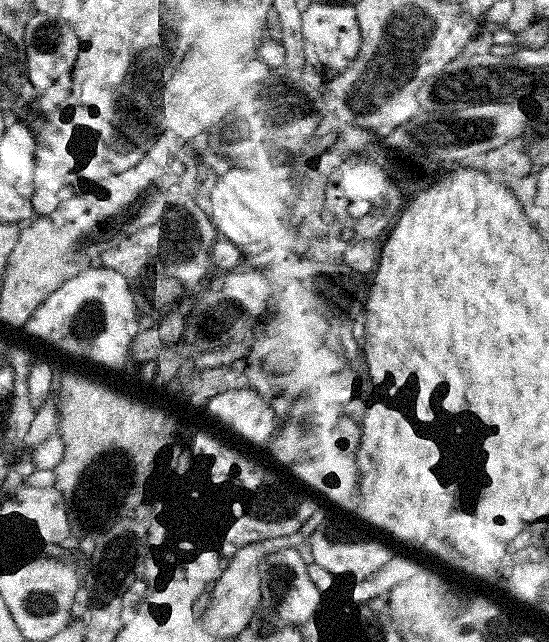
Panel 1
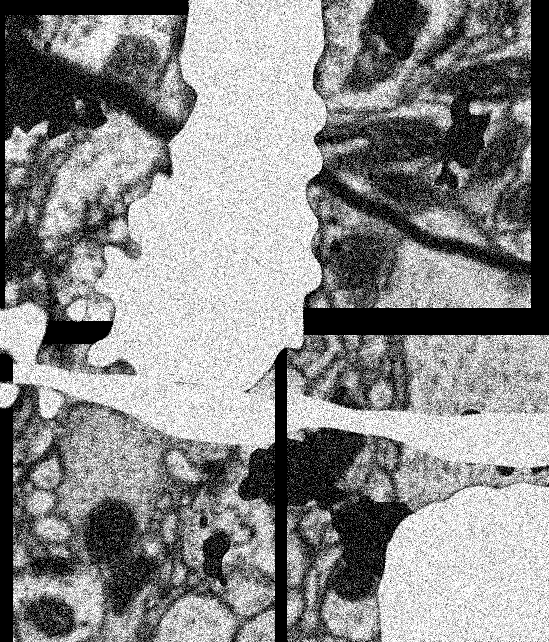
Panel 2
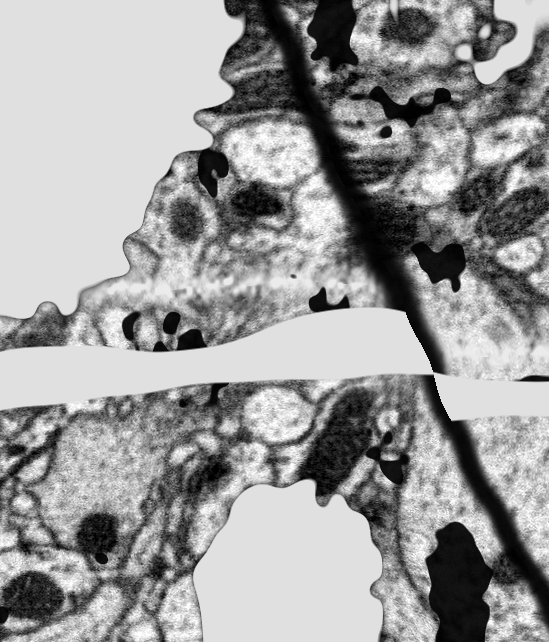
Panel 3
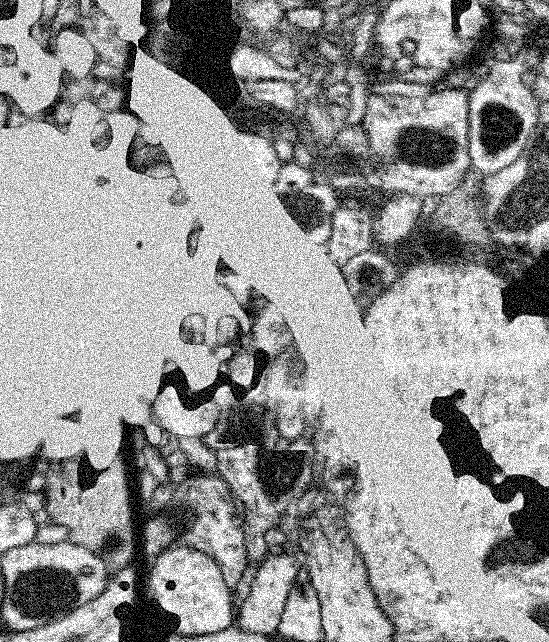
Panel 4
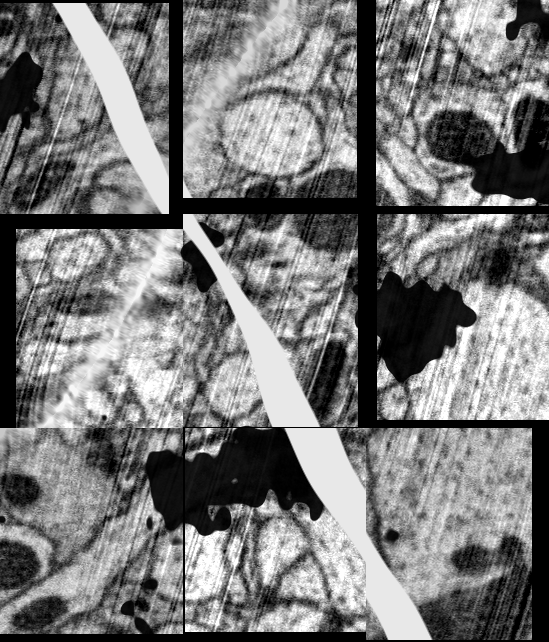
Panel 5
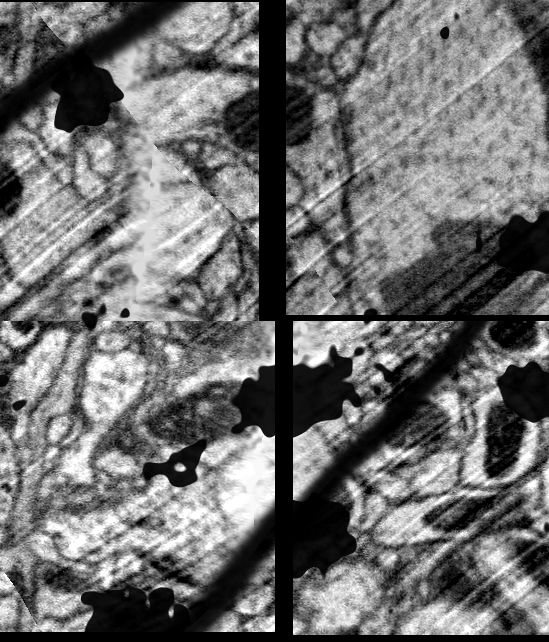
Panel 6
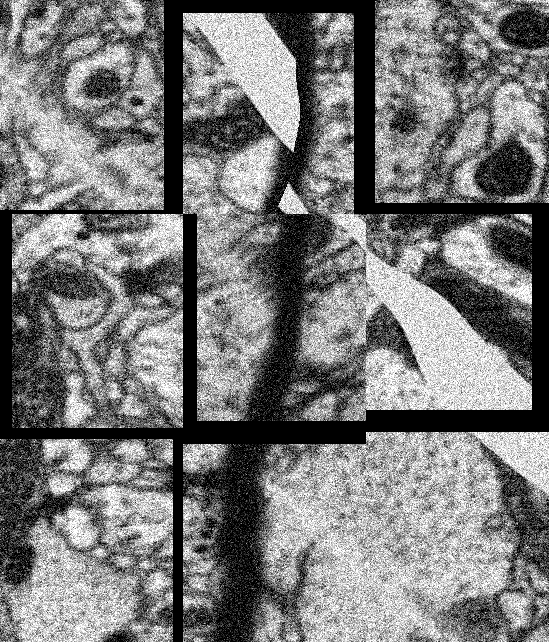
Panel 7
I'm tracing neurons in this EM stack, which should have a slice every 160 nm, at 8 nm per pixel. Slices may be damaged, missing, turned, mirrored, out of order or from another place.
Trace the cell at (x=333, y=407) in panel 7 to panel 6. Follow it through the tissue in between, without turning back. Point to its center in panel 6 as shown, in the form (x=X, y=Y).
(x=348, y=60)

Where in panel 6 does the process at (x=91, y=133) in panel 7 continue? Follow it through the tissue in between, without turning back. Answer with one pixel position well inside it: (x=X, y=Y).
(x=112, y=460)

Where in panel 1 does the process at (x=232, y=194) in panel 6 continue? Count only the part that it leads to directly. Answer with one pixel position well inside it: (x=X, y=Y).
(x=238, y=592)

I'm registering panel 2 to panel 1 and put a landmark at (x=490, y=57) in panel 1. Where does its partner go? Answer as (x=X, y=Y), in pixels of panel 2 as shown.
(x=463, y=52)

